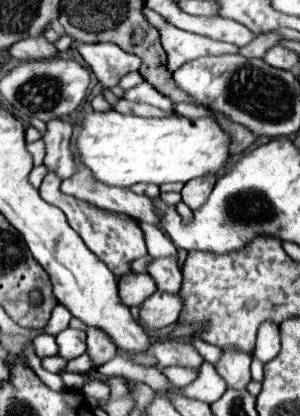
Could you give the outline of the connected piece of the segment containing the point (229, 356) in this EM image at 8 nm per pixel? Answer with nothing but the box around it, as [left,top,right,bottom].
[216,348,250,388]

